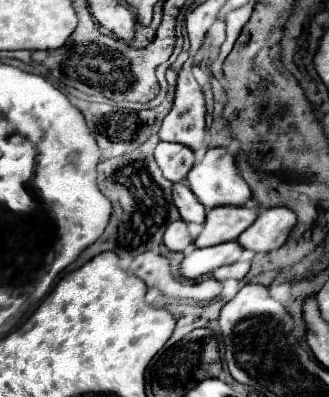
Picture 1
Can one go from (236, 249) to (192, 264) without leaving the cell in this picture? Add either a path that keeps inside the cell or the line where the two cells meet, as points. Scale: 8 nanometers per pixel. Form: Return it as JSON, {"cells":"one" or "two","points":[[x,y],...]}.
{"cells":"one","points":[[214,259]]}

